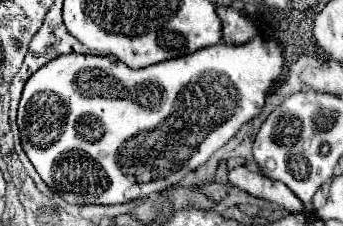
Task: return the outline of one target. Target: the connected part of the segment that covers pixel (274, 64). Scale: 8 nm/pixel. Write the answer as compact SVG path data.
M256 35L248 45L232 47L226 43L210 45L206 49L198 49L198 53L188 53L186 57L176 57L174 61L164 61L162 65L150 65L146 69L130 69L116 57L106 55L60 55L58 59L46 63L40 67L24 85L20 103L18 103L18 131L20 131L20 143L24 153L28 155L30 163L42 177L42 181L58 193L66 203L72 205L114 205L114 203L128 203L132 199L144 199L152 193L160 193L176 183L180 183L188 173L198 169L206 163L206 159L220 149L224 143L228 143L234 133L252 117L256 117L264 107L266 93L274 87L274 83L280 79L284 67L282 47L276 39L262 39Z

